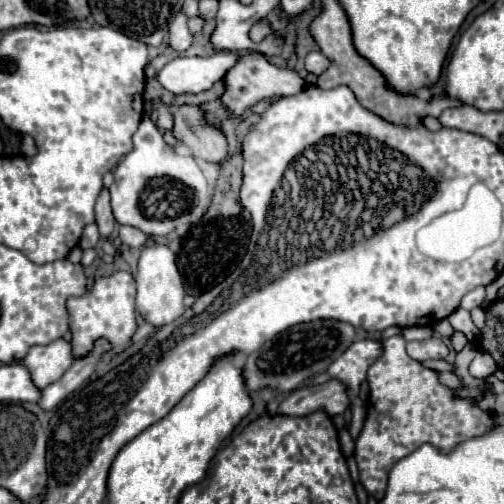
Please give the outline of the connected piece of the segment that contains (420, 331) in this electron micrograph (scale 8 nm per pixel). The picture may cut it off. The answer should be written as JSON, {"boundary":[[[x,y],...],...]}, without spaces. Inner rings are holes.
{"boundary":[[[415,326],[415,328],[403,330],[405,340],[423,340],[423,338],[429,338],[429,336],[433,336],[433,328],[427,328],[427,326]]]}

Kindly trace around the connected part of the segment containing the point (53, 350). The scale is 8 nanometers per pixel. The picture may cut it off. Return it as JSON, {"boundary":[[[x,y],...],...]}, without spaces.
{"boundary":[[[59,338],[47,346],[33,346],[23,358],[23,364],[29,370],[33,384],[43,390],[45,386],[57,382],[73,364],[71,344]]]}

